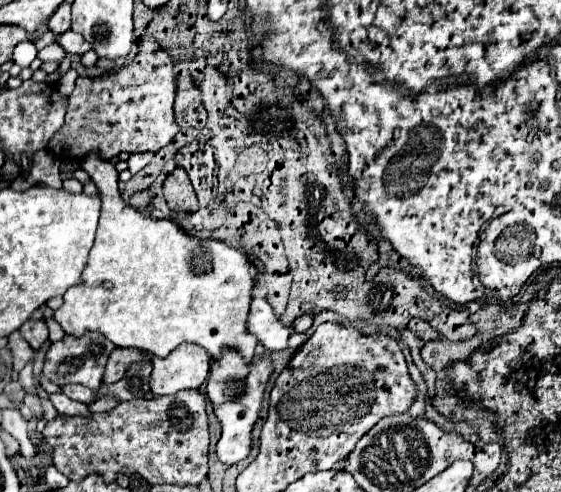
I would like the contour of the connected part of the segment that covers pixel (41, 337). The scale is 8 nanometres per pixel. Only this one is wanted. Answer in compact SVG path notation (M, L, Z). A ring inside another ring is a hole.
M28 320L22 328L20 334L26 338L26 342L38 350L46 340L48 340L48 326L44 320Z

